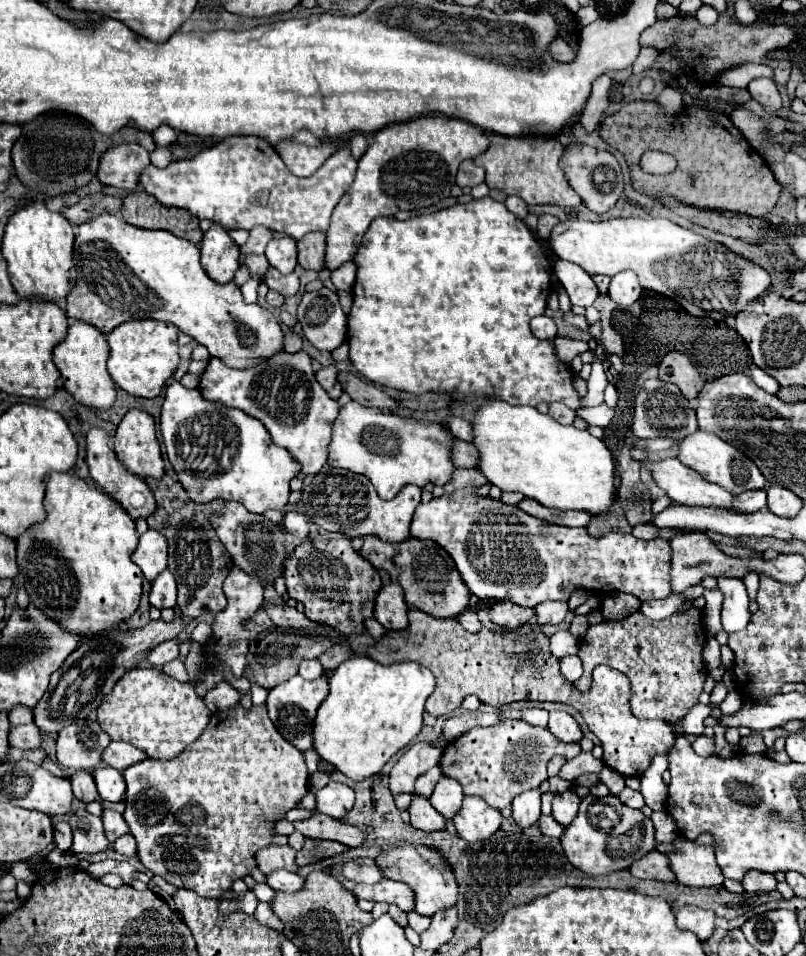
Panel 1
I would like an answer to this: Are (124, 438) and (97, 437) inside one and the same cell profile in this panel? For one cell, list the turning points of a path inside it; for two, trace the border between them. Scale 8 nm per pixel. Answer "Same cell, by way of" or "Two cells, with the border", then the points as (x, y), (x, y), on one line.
Two cells, with the border (113, 435), (114, 452), (116, 452), (118, 458), (126, 465), (130, 472), (146, 480)

